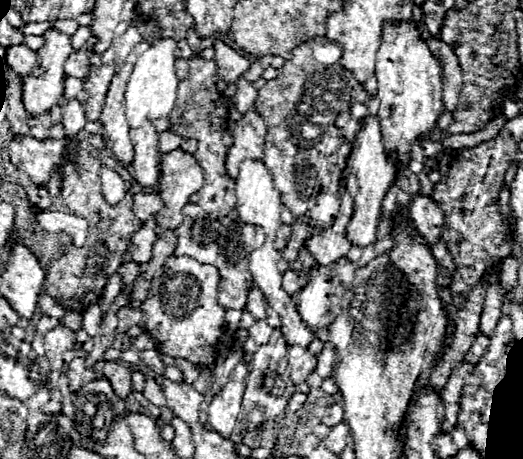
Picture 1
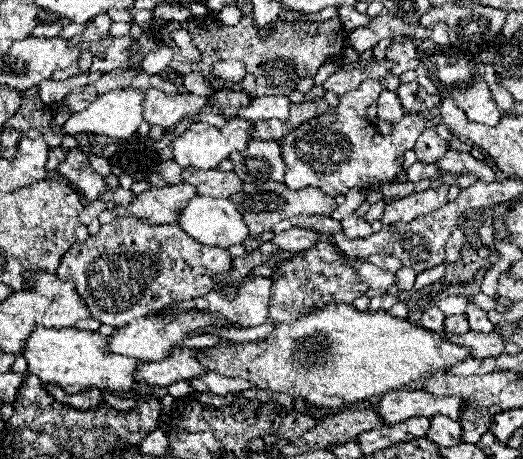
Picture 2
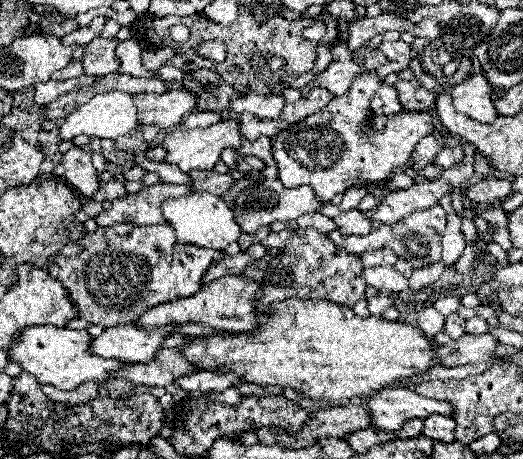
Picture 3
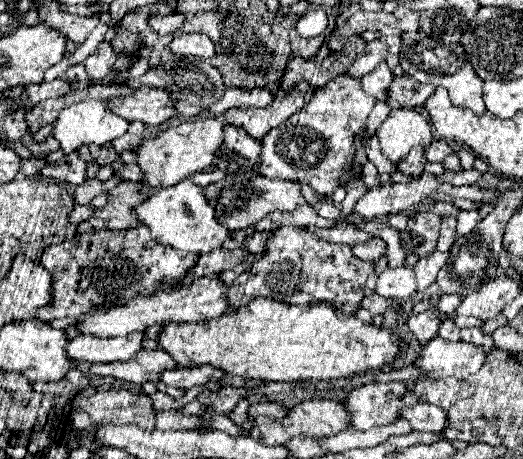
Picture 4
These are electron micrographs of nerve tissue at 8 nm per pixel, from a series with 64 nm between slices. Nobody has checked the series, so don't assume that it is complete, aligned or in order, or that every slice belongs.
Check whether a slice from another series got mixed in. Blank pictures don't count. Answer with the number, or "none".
none

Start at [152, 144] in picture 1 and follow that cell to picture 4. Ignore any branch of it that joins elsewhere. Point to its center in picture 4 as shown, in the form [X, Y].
[152, 107]

